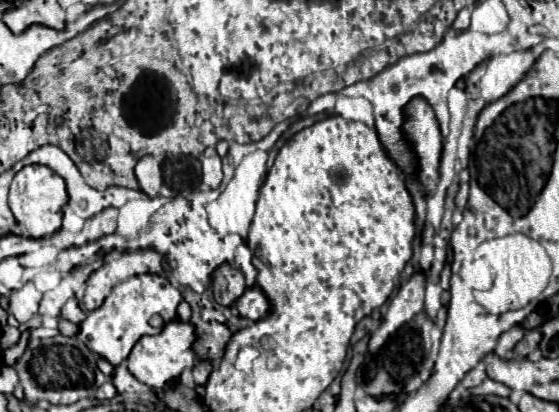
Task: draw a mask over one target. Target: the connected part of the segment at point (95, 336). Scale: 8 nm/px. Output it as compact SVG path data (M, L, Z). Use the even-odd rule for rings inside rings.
M142 274L128 278L120 282L118 286L112 288L112 292L106 296L104 304L90 312L86 320L78 326L76 338L98 358L108 360L112 366L120 364L126 360L134 348L134 344L144 336L144 334L156 334L160 328L150 326L152 316L160 316L164 324L172 322L176 316L176 306L182 302L182 296L172 284L168 282L166 276L156 276L156 274Z

